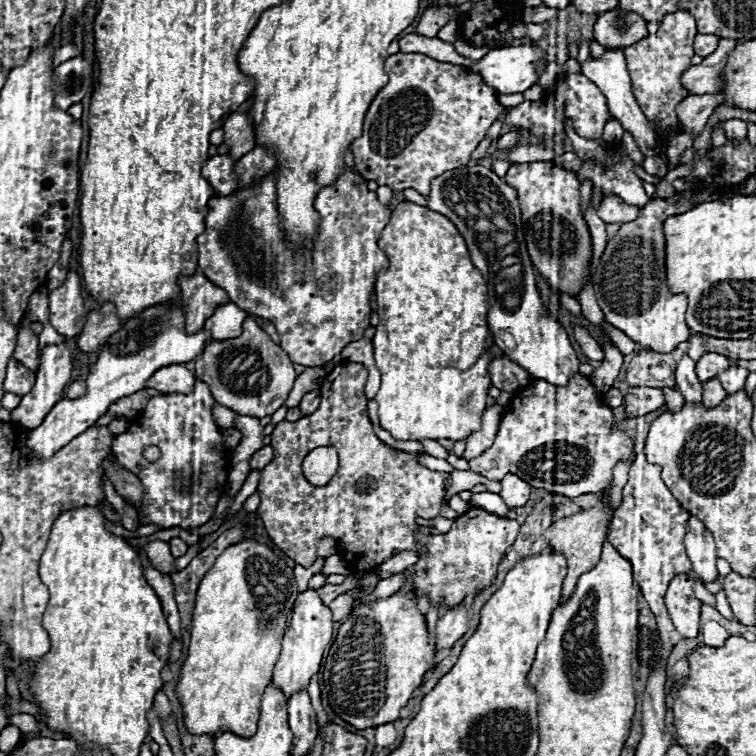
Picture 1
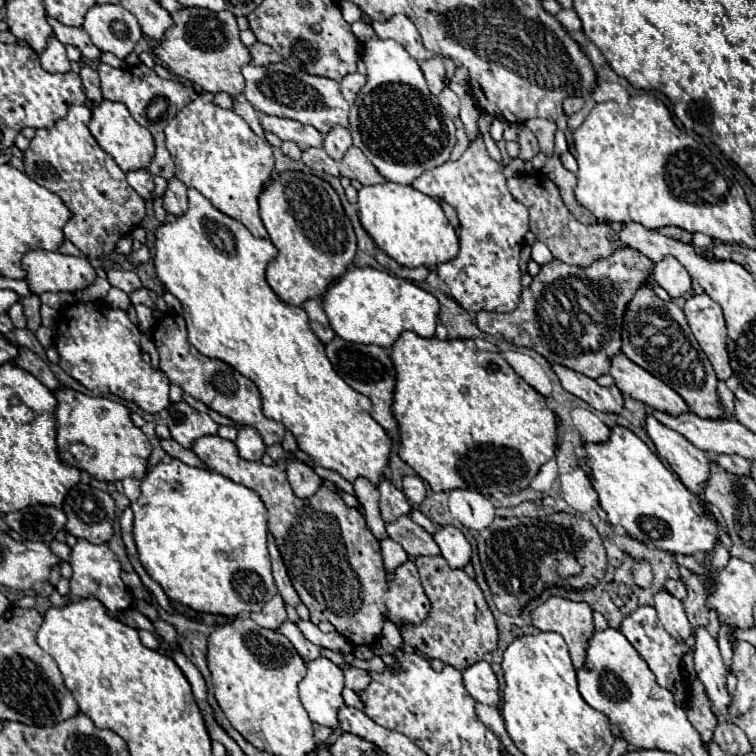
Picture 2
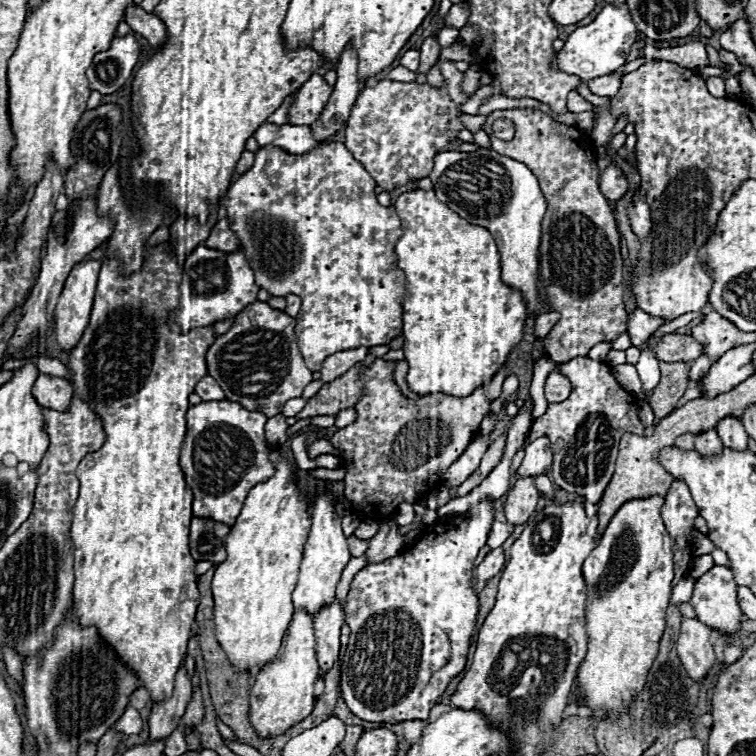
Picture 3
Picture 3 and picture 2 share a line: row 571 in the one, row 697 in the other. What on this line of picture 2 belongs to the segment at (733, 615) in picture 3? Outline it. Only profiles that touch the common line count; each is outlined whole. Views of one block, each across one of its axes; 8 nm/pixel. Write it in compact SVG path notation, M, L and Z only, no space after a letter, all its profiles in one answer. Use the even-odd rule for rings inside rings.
M704 626L694 630L694 666L698 678L706 686L706 696L712 702L714 714L724 716L730 704L730 694L726 692L726 668L716 638L712 638Z

